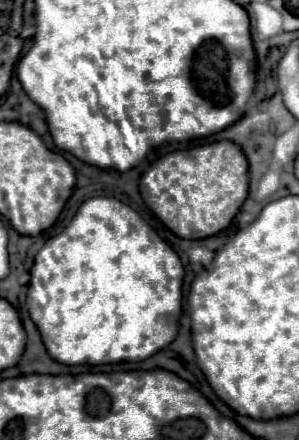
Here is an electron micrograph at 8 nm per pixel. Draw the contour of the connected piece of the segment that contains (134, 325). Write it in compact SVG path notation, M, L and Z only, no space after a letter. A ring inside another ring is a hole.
M115 197L87 199L63 233L51 237L31 267L27 309L53 359L65 365L143 361L167 347L179 329L183 265L173 247L127 203Z

